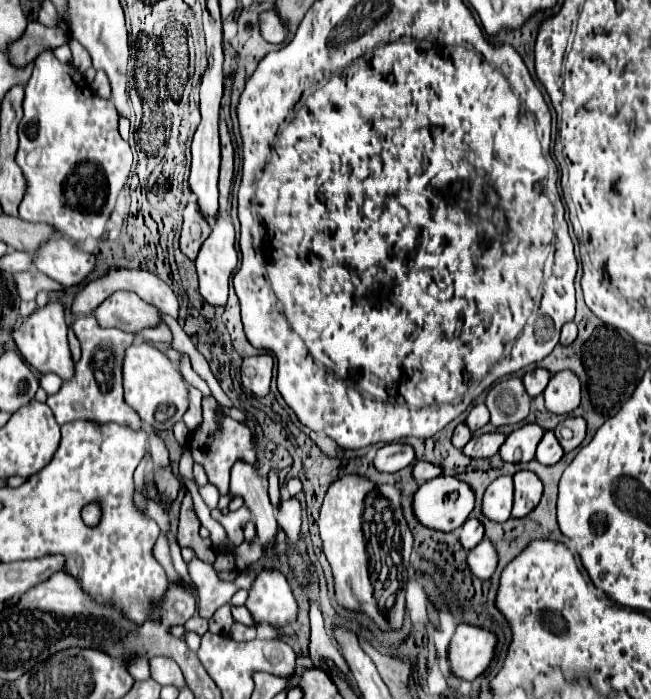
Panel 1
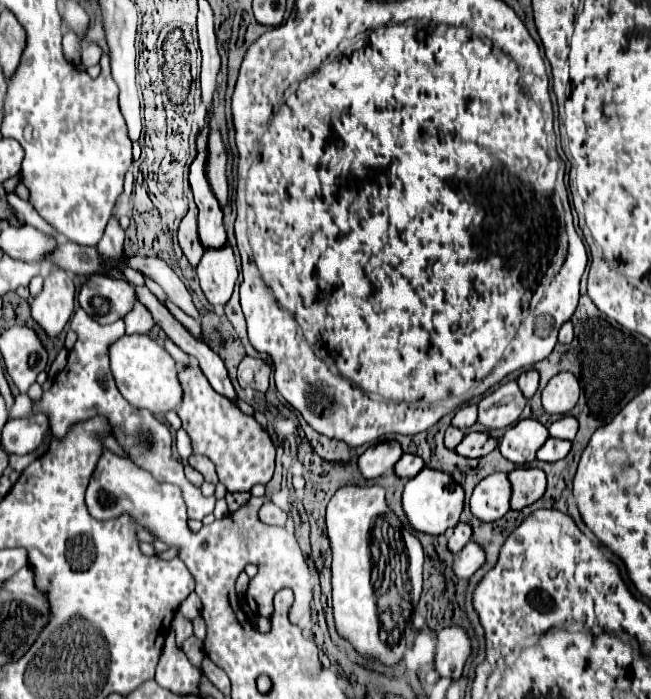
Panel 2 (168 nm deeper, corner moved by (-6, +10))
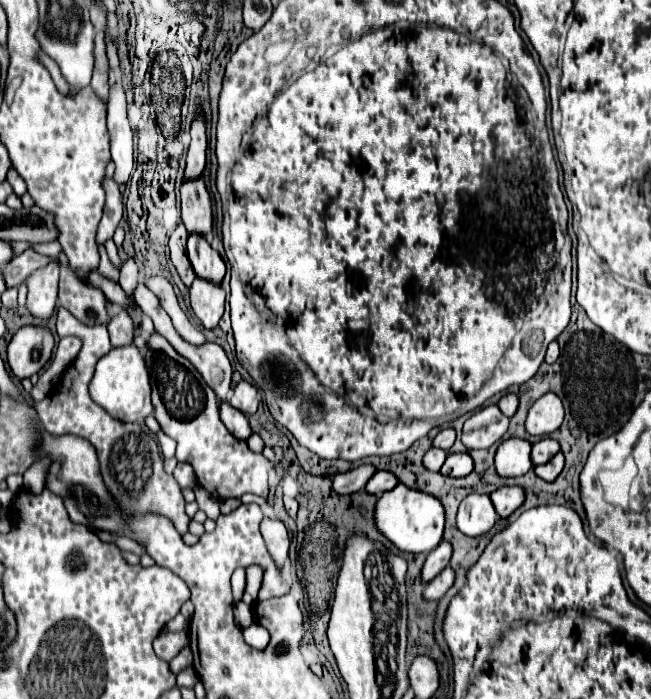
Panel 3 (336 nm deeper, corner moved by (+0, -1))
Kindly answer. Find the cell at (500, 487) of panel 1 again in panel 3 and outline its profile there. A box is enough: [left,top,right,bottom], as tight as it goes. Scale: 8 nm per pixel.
[458,494,498,536]

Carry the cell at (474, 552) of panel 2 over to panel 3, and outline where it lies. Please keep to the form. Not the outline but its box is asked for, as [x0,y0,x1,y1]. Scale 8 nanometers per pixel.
[424,568,456,600]

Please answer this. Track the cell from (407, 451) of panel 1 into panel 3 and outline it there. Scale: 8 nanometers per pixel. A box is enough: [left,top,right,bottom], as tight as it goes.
[332,464,376,494]

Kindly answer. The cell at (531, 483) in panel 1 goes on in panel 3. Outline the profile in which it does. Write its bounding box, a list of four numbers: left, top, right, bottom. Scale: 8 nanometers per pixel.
[490,486,524,518]

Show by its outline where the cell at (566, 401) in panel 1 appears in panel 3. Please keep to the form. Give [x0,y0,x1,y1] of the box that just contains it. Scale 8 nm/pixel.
[526,392,564,436]

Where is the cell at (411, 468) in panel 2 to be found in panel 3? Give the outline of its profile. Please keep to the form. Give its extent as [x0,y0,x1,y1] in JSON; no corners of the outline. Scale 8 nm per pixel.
[366,470,398,494]

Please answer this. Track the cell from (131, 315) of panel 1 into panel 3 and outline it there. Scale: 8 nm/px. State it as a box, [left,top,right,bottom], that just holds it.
[58,256,108,324]

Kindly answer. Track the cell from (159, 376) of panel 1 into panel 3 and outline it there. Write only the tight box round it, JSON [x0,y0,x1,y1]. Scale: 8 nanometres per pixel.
[90,344,154,424]

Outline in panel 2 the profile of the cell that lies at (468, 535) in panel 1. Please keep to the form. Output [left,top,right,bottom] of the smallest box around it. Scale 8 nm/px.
[448,521,472,553]

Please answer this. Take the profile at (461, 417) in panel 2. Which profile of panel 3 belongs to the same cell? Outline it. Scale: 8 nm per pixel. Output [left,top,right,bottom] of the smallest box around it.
[434,428,456,450]

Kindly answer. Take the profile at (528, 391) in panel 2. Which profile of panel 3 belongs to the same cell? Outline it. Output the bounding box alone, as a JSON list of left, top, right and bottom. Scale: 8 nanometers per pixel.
[498,392,520,416]

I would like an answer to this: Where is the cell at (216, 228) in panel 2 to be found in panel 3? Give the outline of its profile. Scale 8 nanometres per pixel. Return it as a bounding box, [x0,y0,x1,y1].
[188,236,226,284]

